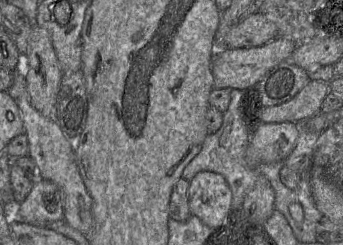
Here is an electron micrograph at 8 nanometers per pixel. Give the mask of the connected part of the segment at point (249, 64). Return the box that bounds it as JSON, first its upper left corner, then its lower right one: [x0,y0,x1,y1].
[211,37,297,90]

